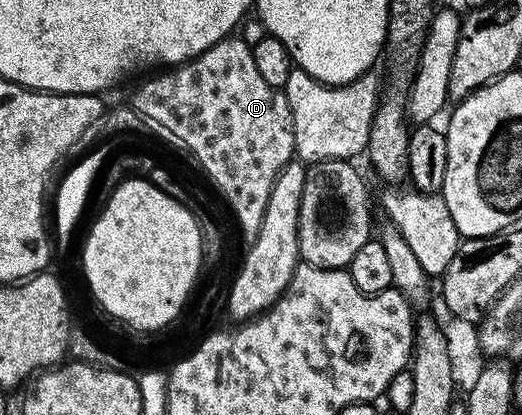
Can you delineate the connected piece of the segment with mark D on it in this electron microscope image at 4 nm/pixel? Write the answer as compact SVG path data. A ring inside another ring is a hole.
M240 37L223 38L202 55L166 71L169 71L166 75L157 75L138 85L131 100L132 108L150 124L165 123L170 134L181 136L198 152L202 163L222 183L222 190L225 190L230 202L237 208L247 236L256 239L259 227L263 225L263 213L267 209L271 189L275 189L275 181L282 169L295 159L291 105L284 90L267 85L267 80L255 65L252 47Z

